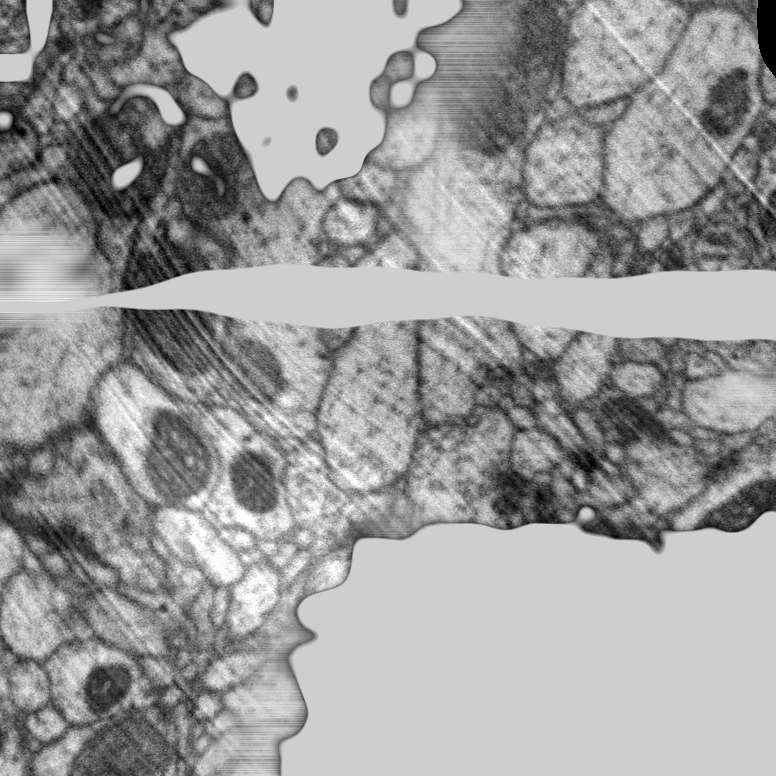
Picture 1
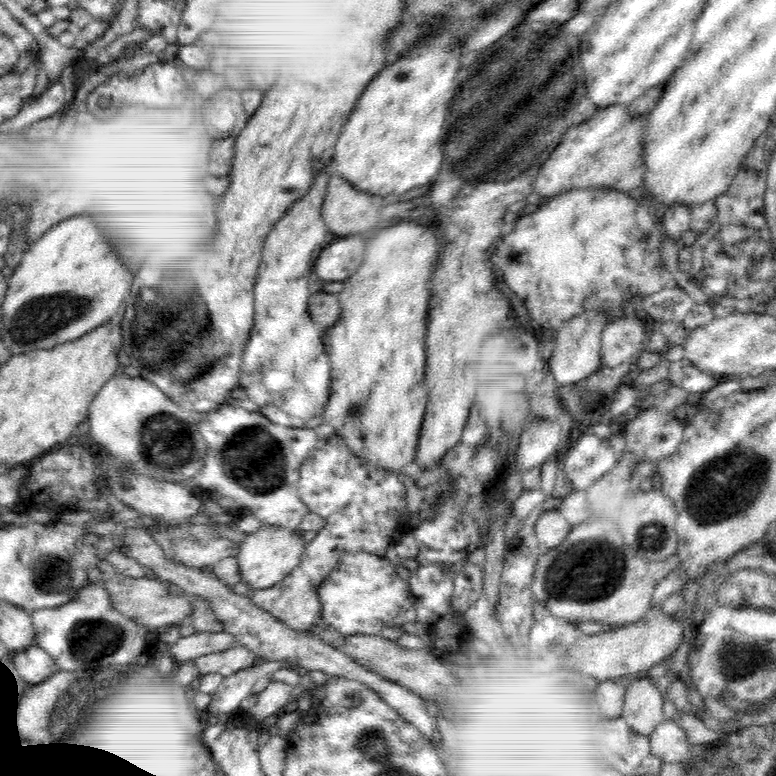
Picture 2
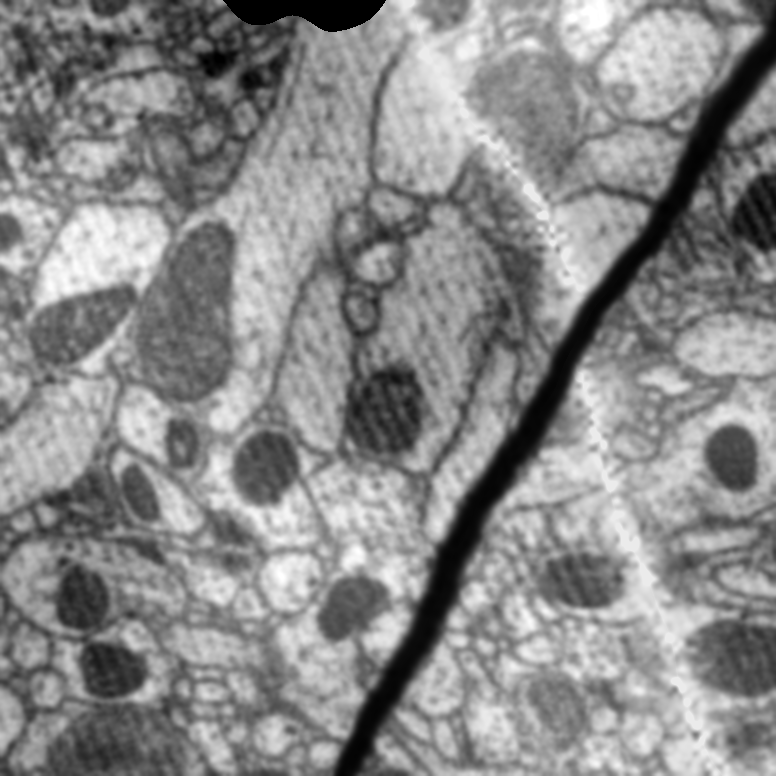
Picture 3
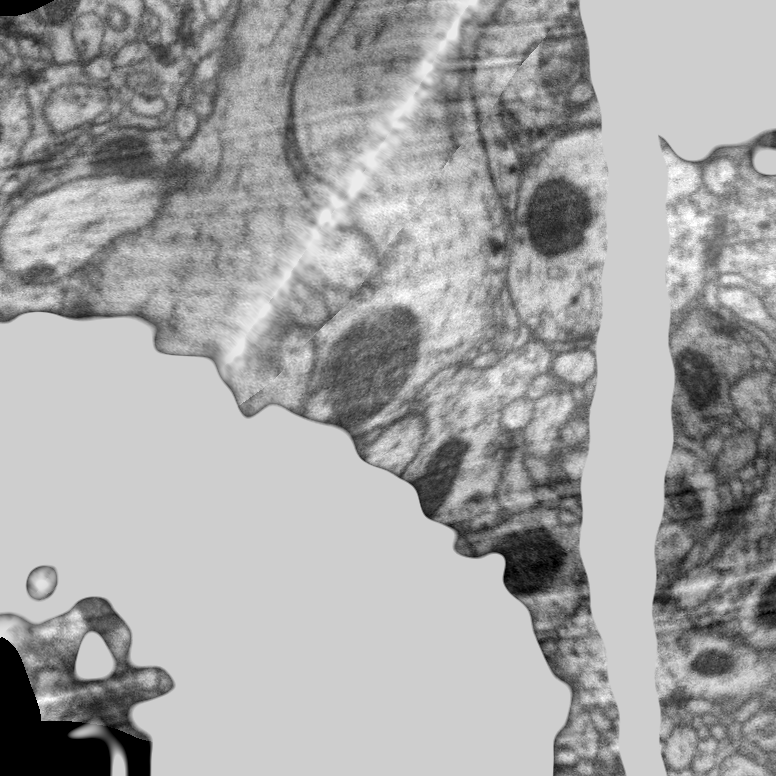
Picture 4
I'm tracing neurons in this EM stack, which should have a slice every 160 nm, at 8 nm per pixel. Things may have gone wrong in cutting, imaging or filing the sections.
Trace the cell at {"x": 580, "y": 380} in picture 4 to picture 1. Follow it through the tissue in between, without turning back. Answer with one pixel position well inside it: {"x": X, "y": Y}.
{"x": 635, "y": 380}

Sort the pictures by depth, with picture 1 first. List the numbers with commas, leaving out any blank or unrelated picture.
1, 2, 3, 4

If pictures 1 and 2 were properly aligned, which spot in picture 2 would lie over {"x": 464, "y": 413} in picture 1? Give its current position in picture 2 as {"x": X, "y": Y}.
{"x": 469, "y": 411}

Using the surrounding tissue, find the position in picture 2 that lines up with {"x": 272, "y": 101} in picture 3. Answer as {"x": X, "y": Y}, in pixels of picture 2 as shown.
{"x": 252, "y": 102}

